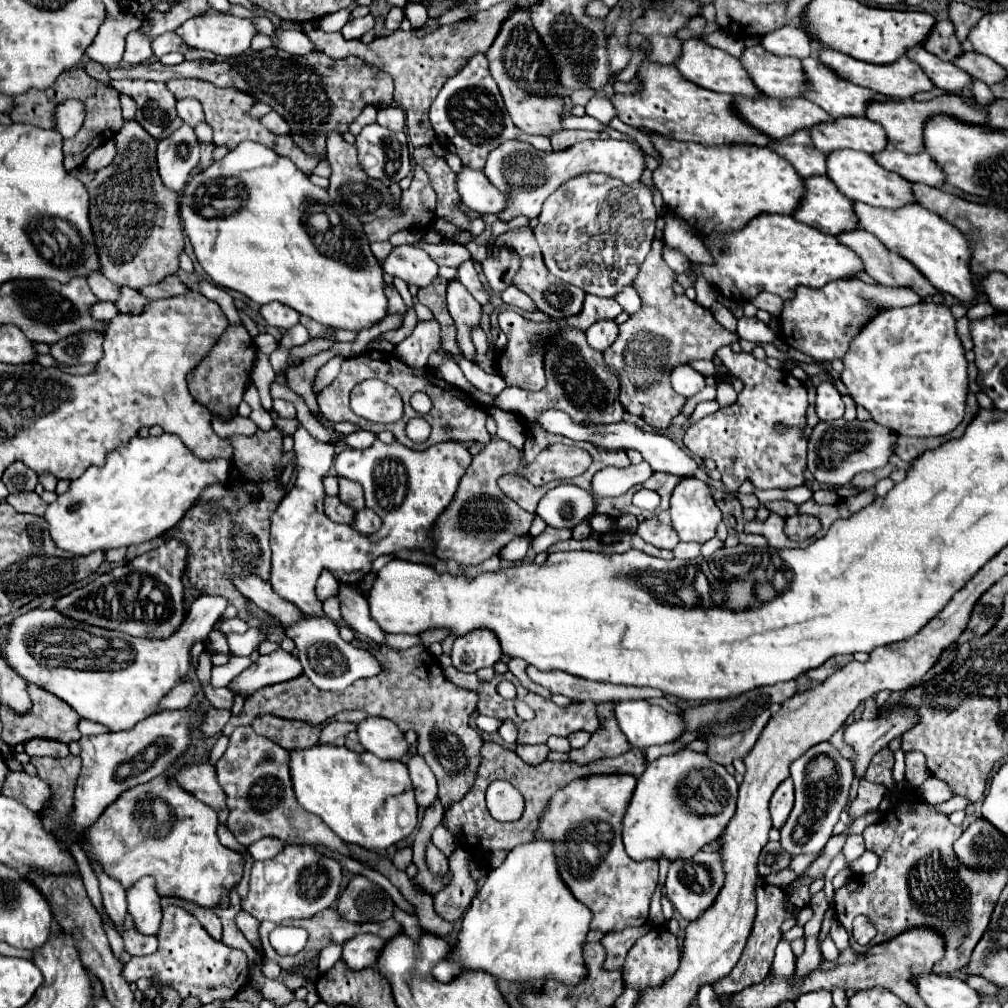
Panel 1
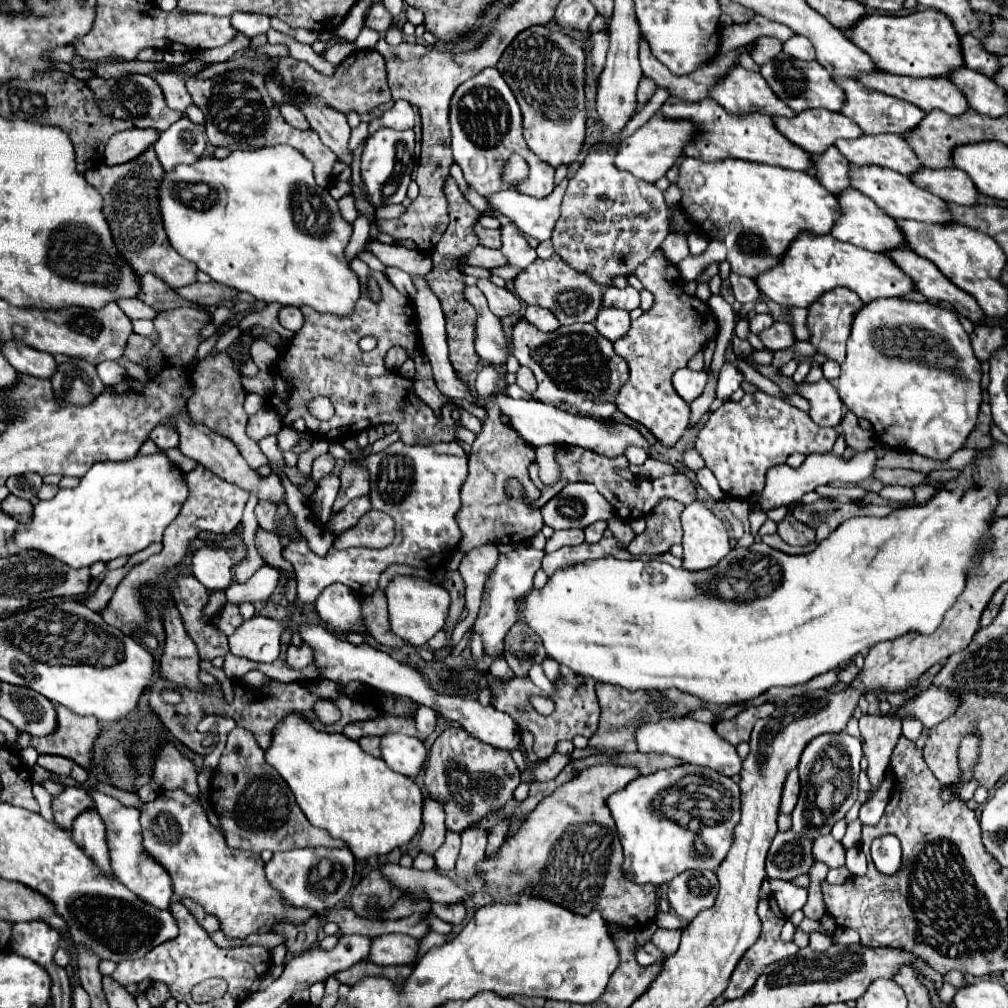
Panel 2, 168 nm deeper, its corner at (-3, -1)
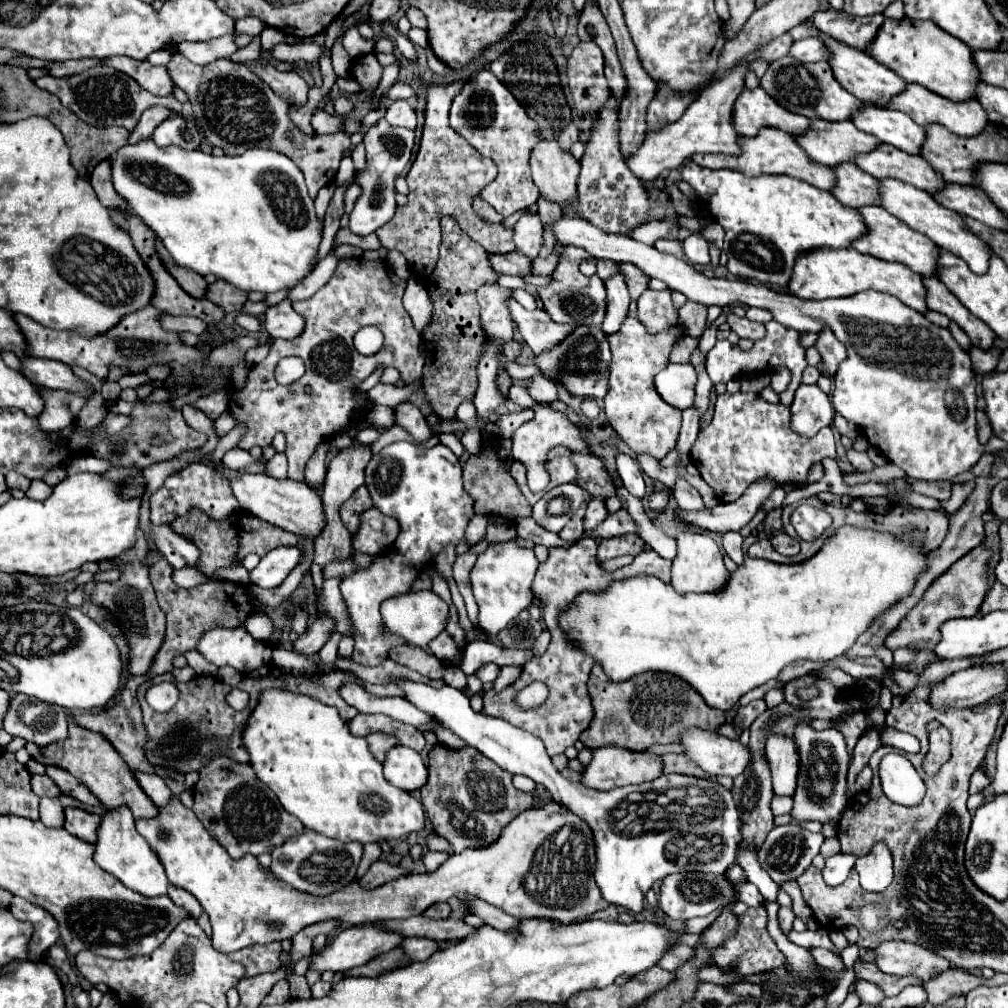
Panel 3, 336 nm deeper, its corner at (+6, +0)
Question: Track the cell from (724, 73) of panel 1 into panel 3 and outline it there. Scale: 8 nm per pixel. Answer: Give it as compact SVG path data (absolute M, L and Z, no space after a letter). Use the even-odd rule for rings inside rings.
M756 87L752 91L744 89L744 93L740 95L740 101L736 101L734 127L744 137L756 137L762 127L776 127L776 129L782 129L782 131L786 131L790 135L804 135L810 129L810 119L804 119L802 115L794 115L794 113L786 111L762 87Z

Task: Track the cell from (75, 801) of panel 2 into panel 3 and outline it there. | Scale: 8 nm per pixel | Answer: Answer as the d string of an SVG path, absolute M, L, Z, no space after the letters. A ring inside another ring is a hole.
M68 807L64 813L66 813L64 829L70 835L94 845L96 843L96 831L100 825L100 815L94 815L94 813L82 811L82 809L74 809L74 807Z

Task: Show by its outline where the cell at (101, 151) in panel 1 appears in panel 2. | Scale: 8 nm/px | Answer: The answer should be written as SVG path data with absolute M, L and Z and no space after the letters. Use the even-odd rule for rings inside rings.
M131 128L125 132L113 134L105 146L105 164L115 166L115 164L129 162L135 156L139 156L145 148L153 146L157 138L159 138L157 130L151 130L151 128L145 128L145 130Z

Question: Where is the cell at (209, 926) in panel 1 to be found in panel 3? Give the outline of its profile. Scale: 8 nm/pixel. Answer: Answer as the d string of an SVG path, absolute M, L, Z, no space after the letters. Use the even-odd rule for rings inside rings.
M168 885L168 897L170 897L176 905L188 909L192 917L196 917L196 919L200 917L202 907L200 907L200 903L198 903L188 891L184 891L184 889L180 889L180 887L174 887L174 885Z

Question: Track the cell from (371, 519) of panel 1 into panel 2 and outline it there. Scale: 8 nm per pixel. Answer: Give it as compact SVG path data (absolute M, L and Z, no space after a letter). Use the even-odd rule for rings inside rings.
M369 510L355 528L349 528L335 536L333 546L339 550L351 546L369 546L369 548L385 548L393 540L395 522L389 514Z

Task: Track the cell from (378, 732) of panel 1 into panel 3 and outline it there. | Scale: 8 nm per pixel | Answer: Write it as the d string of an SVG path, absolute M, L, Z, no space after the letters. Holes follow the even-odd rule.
M400 745L388 753L384 761L384 777L394 787L406 793L414 793L428 781L428 769L416 751Z

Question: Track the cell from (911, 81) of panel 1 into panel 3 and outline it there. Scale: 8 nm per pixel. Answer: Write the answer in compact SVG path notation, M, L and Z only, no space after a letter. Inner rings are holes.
M910 83L908 85L908 91L904 91L904 95L896 95L896 99L892 99L890 103L892 109L898 109L906 115L910 115L918 125L922 127L928 127L928 125L934 125L934 123L940 123L944 125L948 131L960 135L960 137L976 137L980 135L986 125L990 123L984 107L978 103L978 101L962 101L962 103L956 103L956 101L950 101L950 99L944 99L932 91L928 91L926 87L922 85L914 85Z

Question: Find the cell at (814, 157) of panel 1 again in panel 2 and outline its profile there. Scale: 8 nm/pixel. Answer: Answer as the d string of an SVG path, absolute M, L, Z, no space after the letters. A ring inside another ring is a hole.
M829 146L821 154L813 154L811 156L811 166L813 166L815 178L831 194L841 192L841 188L849 188L849 178L847 178L849 162L841 156L841 152L835 146Z

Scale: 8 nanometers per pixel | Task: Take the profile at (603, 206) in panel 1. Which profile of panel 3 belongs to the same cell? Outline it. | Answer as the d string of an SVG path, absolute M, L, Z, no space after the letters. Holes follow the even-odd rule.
M608 99L608 103L598 111L600 115L600 123L596 129L590 131L590 141L586 143L586 153L580 161L582 165L582 171L580 171L580 179L578 179L578 203L574 205L574 211L590 221L592 225L604 229L604 231L610 231L610 233L622 233L622 235L628 235L632 229L636 229L642 219L648 215L650 211L650 201L648 201L648 193L642 185L642 181L626 167L622 155L620 155L620 145L618 145L618 103L612 99Z

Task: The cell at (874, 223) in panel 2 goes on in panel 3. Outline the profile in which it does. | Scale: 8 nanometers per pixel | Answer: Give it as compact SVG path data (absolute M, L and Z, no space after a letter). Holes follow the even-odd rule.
M860 207L858 211L864 215L868 235L864 239L858 239L858 243L852 243L854 249L858 249L860 253L866 253L866 255L884 259L884 261L904 263L906 267L910 267L912 271L916 271L922 277L926 277L926 275L938 277L940 249L936 247L936 243L932 243L926 235L916 233L914 229L910 229L904 221L890 215L884 207Z

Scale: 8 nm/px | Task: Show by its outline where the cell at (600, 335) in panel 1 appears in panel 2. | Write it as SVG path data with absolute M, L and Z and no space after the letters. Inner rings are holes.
M607 308L607 310L599 310L597 314L597 320L595 320L595 328L601 336L605 336L607 340L615 342L619 338L623 338L629 330L629 314L627 312L621 312L621 310L613 310L613 308Z

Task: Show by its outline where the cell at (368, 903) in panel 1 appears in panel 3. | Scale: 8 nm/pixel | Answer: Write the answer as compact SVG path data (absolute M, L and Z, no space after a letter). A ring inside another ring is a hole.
M376 861L370 865L368 873L360 879L360 885L366 887L366 889L376 889L388 881L394 881L402 875L406 875L408 871L402 869L402 867L396 867L396 865L390 865L386 861Z

